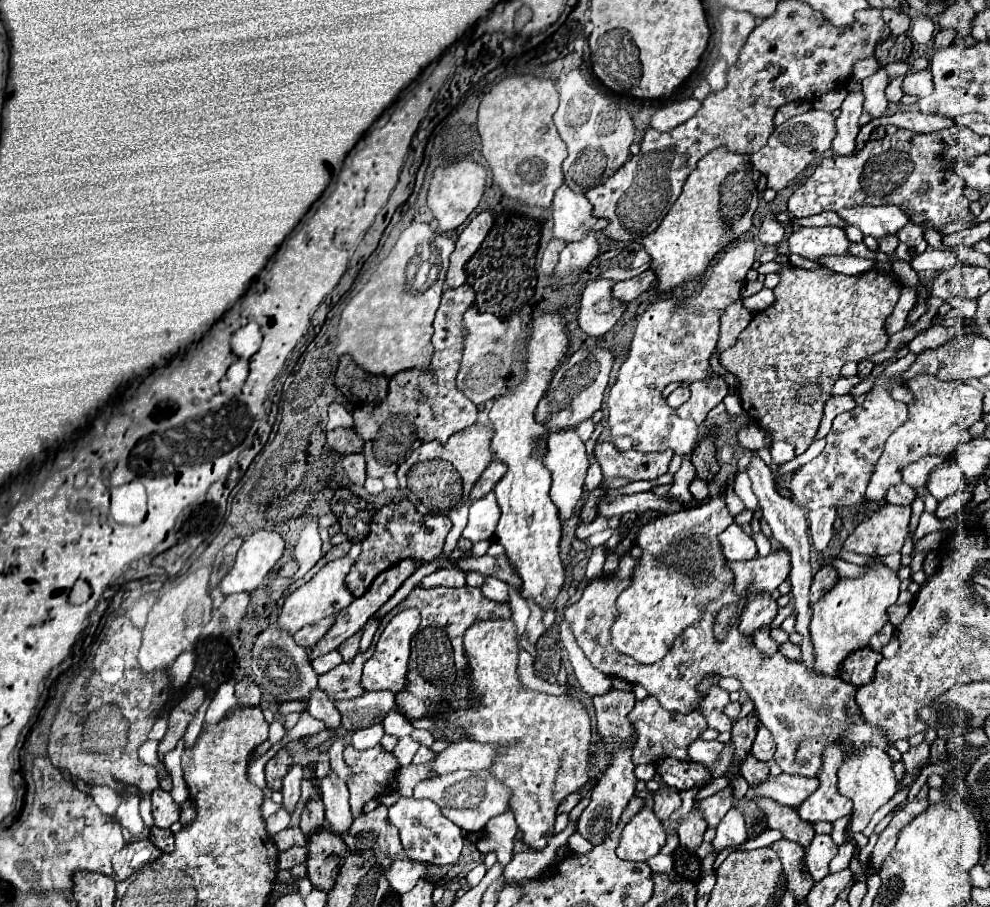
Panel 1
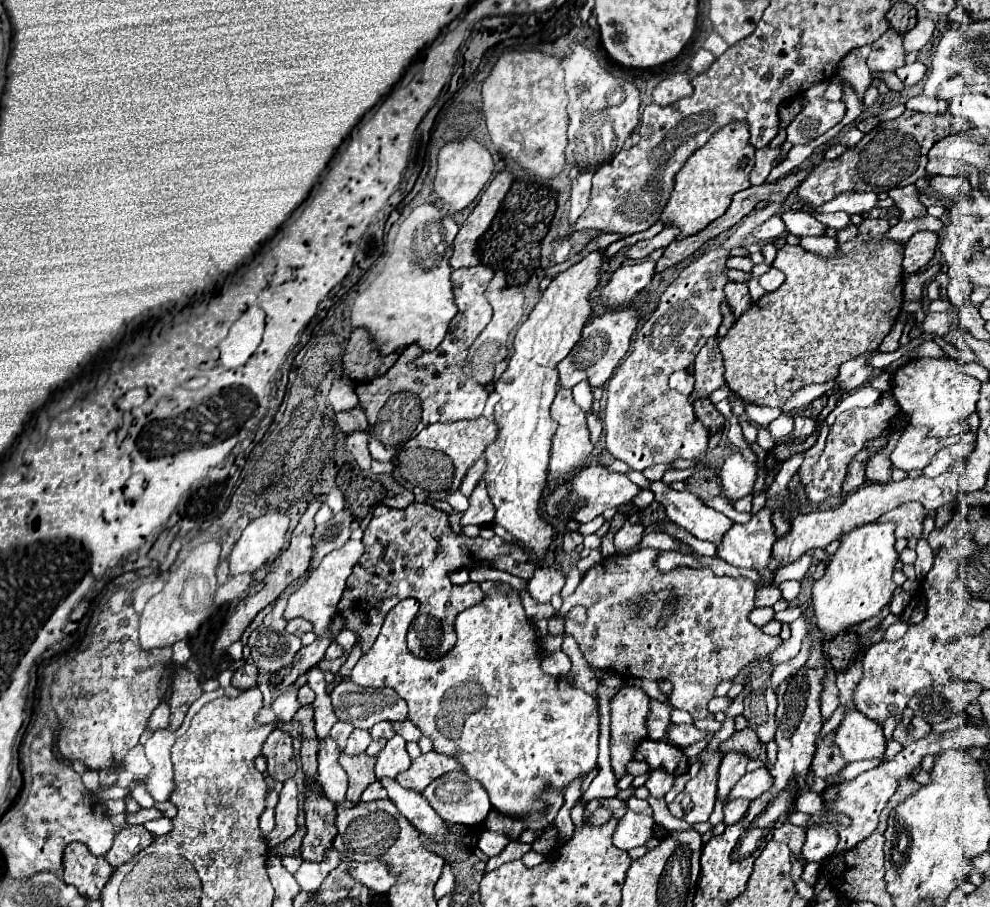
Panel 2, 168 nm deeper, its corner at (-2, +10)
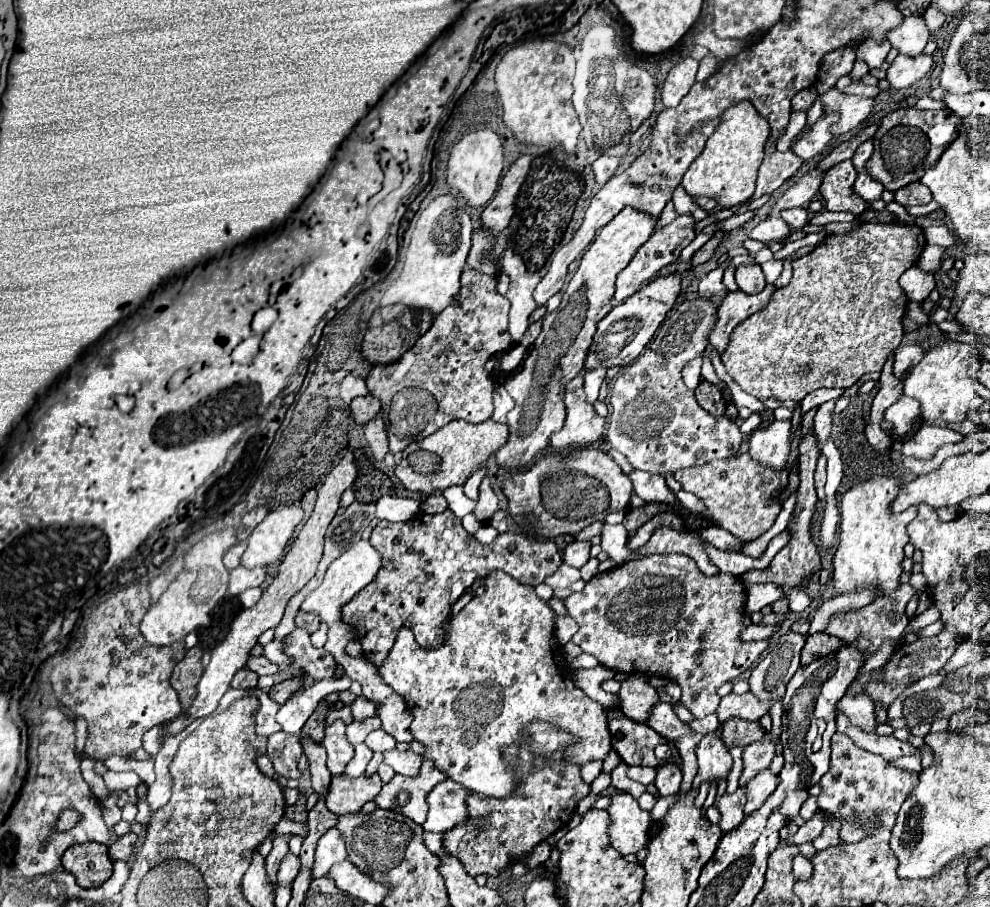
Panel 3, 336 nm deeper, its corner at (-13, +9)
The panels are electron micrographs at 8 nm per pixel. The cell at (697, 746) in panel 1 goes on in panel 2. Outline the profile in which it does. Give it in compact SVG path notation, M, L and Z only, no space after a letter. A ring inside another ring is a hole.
M671 725L669 727L669 741L677 747L689 747L701 739L713 739L715 733L709 731L699 731L695 725Z

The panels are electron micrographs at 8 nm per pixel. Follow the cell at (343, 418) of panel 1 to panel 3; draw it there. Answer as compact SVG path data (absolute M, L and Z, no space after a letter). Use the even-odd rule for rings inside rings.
M348 374L344 380L342 380L342 386L340 386L340 398L344 402L352 402L352 398L358 398L358 396L366 396L368 394L368 386L366 386L366 380L362 376L354 376L354 374Z

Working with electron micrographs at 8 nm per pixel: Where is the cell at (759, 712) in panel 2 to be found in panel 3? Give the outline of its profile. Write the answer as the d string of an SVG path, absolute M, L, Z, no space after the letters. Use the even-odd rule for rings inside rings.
M794 632L774 634L770 638L770 646L764 652L766 656L752 670L750 676L750 692L758 700L780 700L786 684L800 668L800 650L806 638Z

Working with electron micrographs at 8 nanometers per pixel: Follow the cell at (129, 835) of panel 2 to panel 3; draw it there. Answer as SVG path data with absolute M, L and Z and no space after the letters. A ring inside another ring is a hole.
M128 832L124 836L120 836L116 842L112 842L108 846L108 854L112 860L128 860L130 854L132 854L132 848L134 848L134 842L136 842L136 834L134 832Z

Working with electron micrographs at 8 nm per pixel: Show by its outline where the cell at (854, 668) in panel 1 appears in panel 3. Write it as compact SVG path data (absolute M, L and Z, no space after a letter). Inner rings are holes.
M824 632L806 636L806 646L802 650L802 666L808 666L814 660L814 656L826 656L826 654L836 652L842 644L844 642L840 642L834 636L828 636Z

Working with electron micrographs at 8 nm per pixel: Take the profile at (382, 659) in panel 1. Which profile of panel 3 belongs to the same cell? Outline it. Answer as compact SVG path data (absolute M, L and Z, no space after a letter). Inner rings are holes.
M498 570L498 572L490 572L490 574L486 576L486 580L484 580L484 594L482 594L482 596L474 596L474 598L450 620L450 628L446 630L444 642L442 642L440 646L428 648L428 650L422 648L422 646L418 646L418 642L414 640L412 630L404 628L404 630L400 630L400 634L398 634L398 638L396 638L396 642L394 642L394 646L392 646L392 650L390 650L390 654L388 654L388 658L386 658L386 662L378 668L378 674L380 674L380 678L384 678L384 682L388 682L388 686L392 686L392 690L396 690L396 692L406 700L406 704L408 704L408 708L410 708L410 712L412 712L412 716L414 716L414 720L412 720L412 724L410 724L410 732L412 732L414 740L418 740L420 744L426 746L426 752L422 754L424 760L432 760L432 764L434 764L438 770L442 770L450 780L458 782L460 786L464 786L464 788L470 790L470 792L478 792L478 794L494 796L494 798L500 798L500 796L504 798L504 796L512 794L512 790L516 788L518 778L516 778L516 774L514 774L514 764L508 764L508 762L502 760L502 748L504 748L504 746L510 746L510 744L516 742L516 740L520 740L522 728L524 728L528 722L534 722L534 720L552 722L552 724L560 726L562 730L566 730L566 732L578 736L580 742L568 746L568 750L566 750L566 760L570 760L570 762L584 764L584 762L590 762L590 760L604 760L606 754L612 750L610 734L608 734L608 722L606 722L606 710L604 710L598 702L590 700L580 688L574 686L574 674L572 674L570 670L572 670L572 668L570 668L568 662L566 662L566 654L564 654L560 642L558 642L556 636L554 636L554 612L546 606L544 600L540 600L540 598L536 596L536 592L534 592L532 586L520 584L520 582L516 582L512 576L508 576L506 572L500 572L500 570Z

